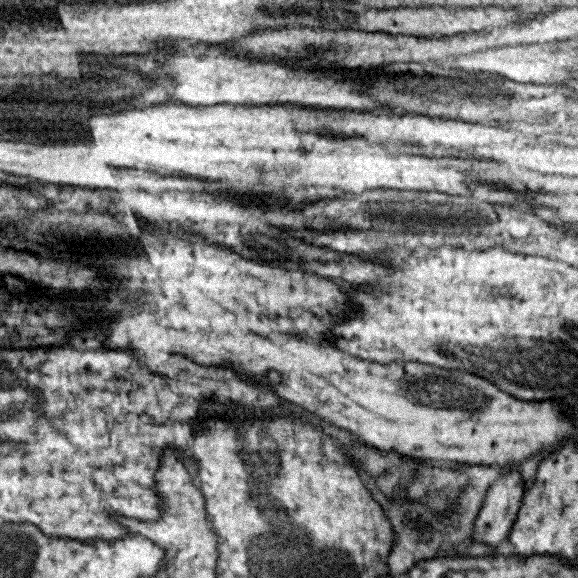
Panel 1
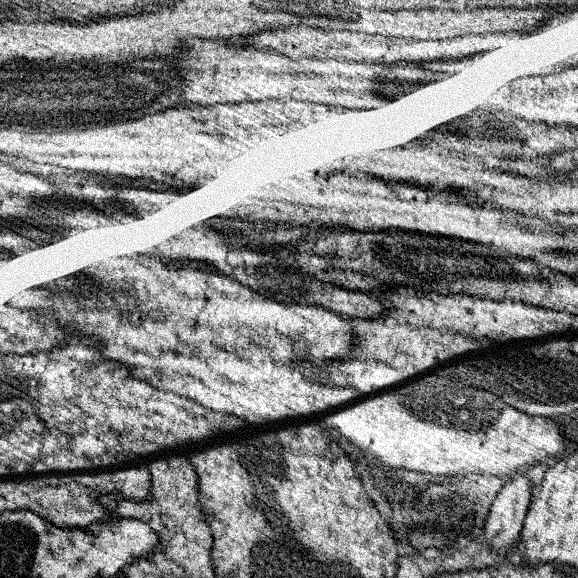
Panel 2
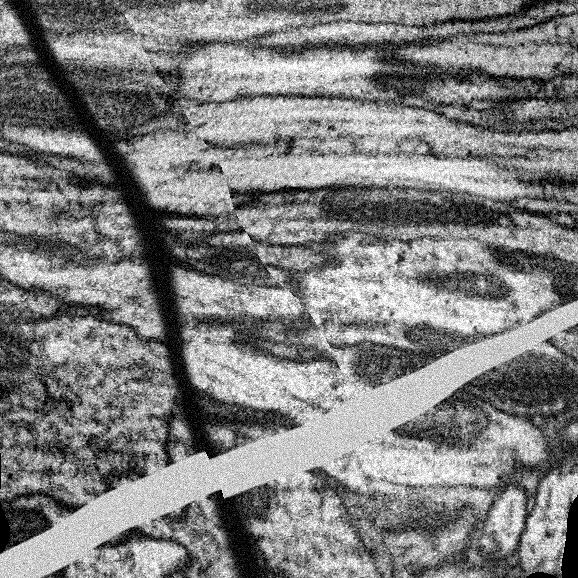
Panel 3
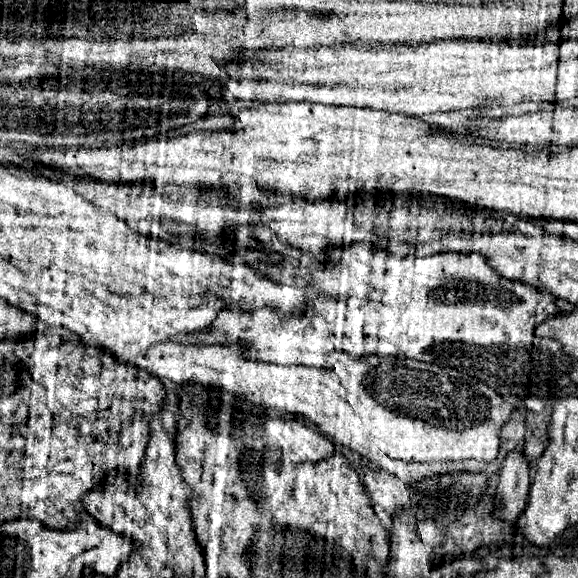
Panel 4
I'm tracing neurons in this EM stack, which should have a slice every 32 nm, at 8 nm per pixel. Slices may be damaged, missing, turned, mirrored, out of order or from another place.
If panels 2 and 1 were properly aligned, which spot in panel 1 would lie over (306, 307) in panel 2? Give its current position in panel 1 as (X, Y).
(294, 272)

